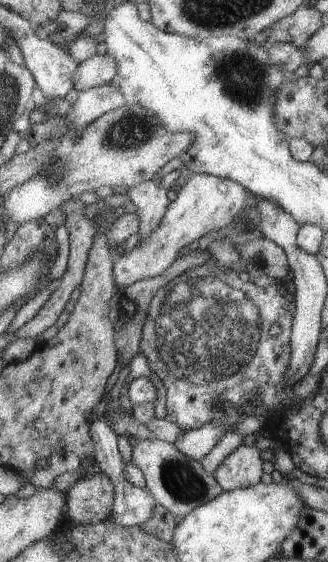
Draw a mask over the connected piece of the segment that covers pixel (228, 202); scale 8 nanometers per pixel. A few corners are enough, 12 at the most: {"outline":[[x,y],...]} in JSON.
{"outline":[[192,173],[156,230],[116,257],[115,288],[166,271],[179,249],[257,200]]}

